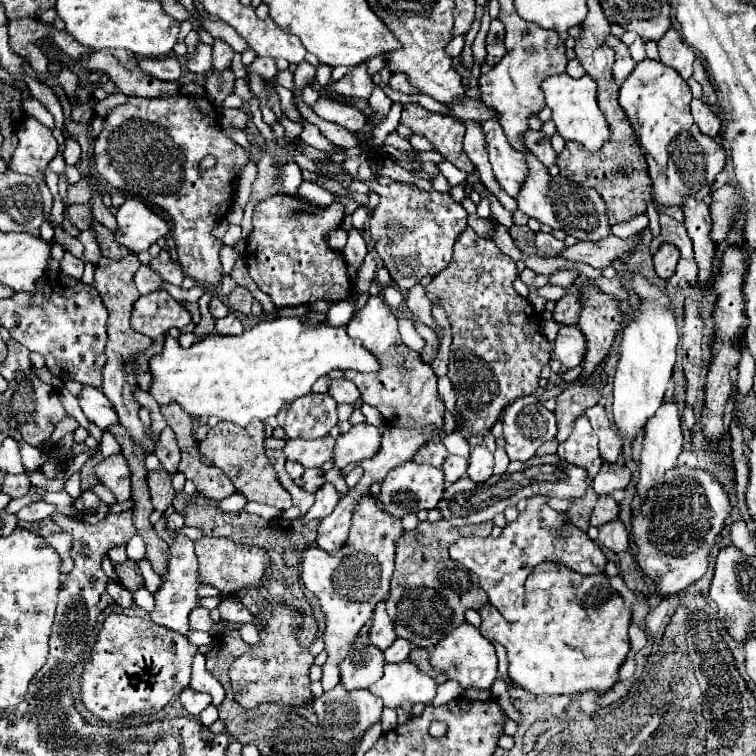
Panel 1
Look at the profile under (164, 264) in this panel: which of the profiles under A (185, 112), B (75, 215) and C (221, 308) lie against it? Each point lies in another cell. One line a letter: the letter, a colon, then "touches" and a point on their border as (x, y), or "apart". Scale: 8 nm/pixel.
A: touches (182, 268)
B: apart
C: apart

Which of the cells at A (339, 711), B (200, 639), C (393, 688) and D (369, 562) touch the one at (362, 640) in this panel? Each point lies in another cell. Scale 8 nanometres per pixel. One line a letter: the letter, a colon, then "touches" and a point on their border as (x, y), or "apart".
A: touches (352, 689)
B: apart
C: touches (379, 677)
D: touches (349, 651)

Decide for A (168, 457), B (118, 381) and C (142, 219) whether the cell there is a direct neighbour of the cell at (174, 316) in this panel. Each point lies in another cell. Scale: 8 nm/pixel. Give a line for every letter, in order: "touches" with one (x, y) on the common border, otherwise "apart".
A: apart
B: touches (133, 327)
C: apart

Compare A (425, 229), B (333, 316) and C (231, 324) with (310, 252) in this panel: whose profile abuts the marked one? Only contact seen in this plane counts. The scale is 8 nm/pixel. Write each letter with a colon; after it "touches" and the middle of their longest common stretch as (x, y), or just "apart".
A: apart
B: touches (346, 298)
C: apart

